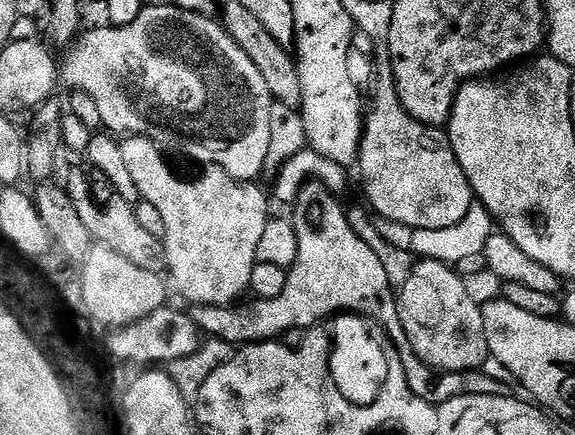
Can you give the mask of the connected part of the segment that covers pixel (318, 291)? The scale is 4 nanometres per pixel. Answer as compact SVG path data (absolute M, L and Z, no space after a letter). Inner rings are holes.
M308 182L299 193L293 206L295 209L293 221L297 232L297 260L287 271L285 292L281 296L277 296L277 300L265 300L264 302L251 300L248 306L243 306L244 304L195 306L189 315L195 322L196 328L206 337L208 334L211 338L220 338L221 341L235 346L231 348L242 348L248 344L282 339L283 335L290 330L310 331L322 323L319 322L322 318L329 317L328 319L330 319L332 316L339 316L344 312L358 312L382 327L394 353L401 356L401 364L405 368L405 380L409 380L409 388L430 406L438 408L463 396L512 397L511 386L501 384L501 380L493 380L488 374L479 370L468 370L462 374L440 372L429 364L425 364L421 360L421 356L417 356L417 352L413 352L413 344L409 344L409 336L401 324L396 287L392 286L389 276L385 276L385 267L381 265L381 260L377 260L377 252L373 252L373 248L369 248L369 244L365 244L365 240L361 240L361 236L357 236L357 232L353 232L347 219L347 210L339 202L342 201L330 190L320 186L318 182Z

